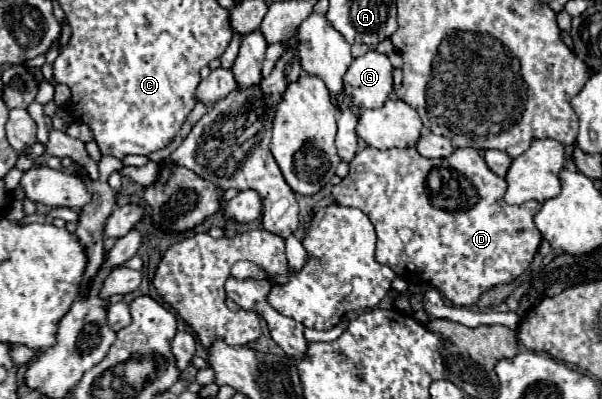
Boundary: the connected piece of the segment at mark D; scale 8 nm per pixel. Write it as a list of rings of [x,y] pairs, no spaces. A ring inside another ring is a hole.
[[[367,146],[365,150],[357,152],[355,158],[349,162],[349,174],[337,184],[331,188],[331,200],[339,206],[351,206],[351,208],[359,208],[369,220],[371,224],[375,226],[375,232],[377,232],[377,248],[375,248],[375,260],[379,264],[385,264],[389,266],[391,270],[395,270],[397,276],[401,276],[405,282],[413,282],[413,284],[431,284],[433,288],[437,288],[439,292],[443,292],[455,306],[473,306],[479,296],[497,286],[497,284],[503,284],[503,282],[513,282],[521,272],[525,272],[525,268],[531,264],[535,252],[539,250],[539,242],[543,238],[543,234],[539,234],[535,222],[533,222],[533,216],[535,216],[535,210],[539,210],[539,202],[535,200],[529,200],[529,202],[523,202],[519,206],[509,206],[505,200],[503,200],[503,194],[507,190],[507,182],[505,178],[493,174],[487,164],[483,162],[483,154],[481,150],[455,150],[451,156],[447,158],[435,158],[435,160],[429,160],[429,158],[423,158],[421,154],[417,154],[415,148],[391,148],[391,150],[377,150],[377,148],[371,148]]]

